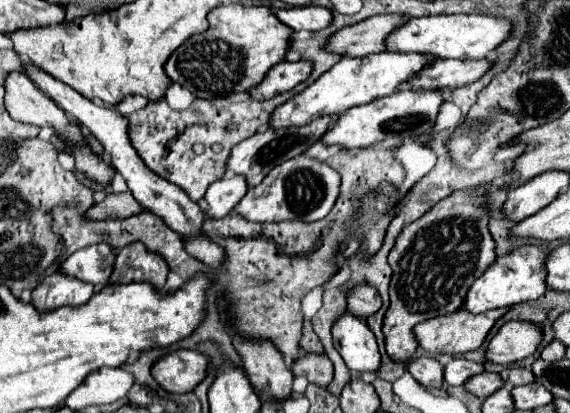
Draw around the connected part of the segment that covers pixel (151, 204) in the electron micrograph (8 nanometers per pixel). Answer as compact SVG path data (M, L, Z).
M30 62L26 64L26 74L30 76L30 80L46 94L50 96L60 108L64 108L66 112L70 112L78 124L82 128L86 128L92 136L96 136L104 150L110 154L112 158L112 166L118 174L124 176L128 188L132 190L134 198L146 208L150 210L152 214L160 216L170 228L174 228L176 232L186 232L186 236L194 236L194 232L198 232L198 228L202 226L202 220L204 216L200 214L200 208L196 202L192 202L184 192L182 188L174 186L172 182L166 182L164 178L156 176L142 160L138 160L138 154L134 152L134 148L130 148L130 140L126 140L126 118L116 110L116 108L106 108L102 104L94 104L90 102L88 98L84 98L82 94L78 94L76 90L72 90L70 86L54 80L50 74L44 74L40 72L40 68L34 68Z

